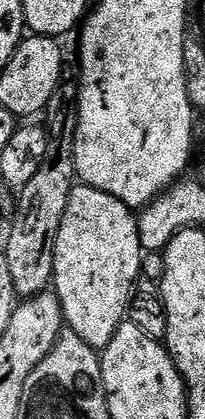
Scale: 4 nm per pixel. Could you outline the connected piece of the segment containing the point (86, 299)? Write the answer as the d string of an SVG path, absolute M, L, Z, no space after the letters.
M76 185L71 193L62 226L57 235L57 257L53 258L53 288L59 296L64 321L72 333L92 348L108 347L120 325L126 321L133 292L142 277L145 251L140 240L140 223L119 198L103 190L86 190Z

